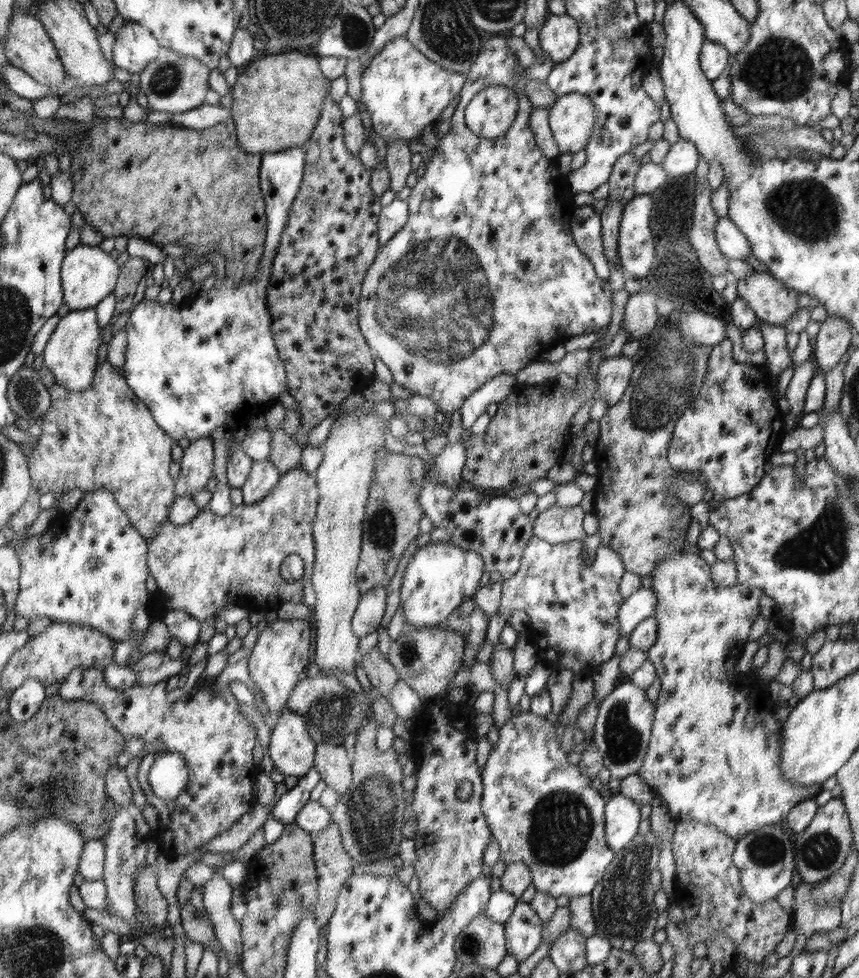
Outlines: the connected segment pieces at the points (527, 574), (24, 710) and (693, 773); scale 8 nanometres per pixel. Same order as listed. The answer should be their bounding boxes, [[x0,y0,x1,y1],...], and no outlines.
[[499,537,625,674],[7,678,47,722],[636,536,821,840]]

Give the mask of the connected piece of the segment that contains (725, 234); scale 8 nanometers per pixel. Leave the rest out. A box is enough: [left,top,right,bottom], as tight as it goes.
[715,216,753,261]

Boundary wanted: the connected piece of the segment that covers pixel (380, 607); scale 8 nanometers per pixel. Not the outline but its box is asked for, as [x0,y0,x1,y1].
[351,587,387,638]

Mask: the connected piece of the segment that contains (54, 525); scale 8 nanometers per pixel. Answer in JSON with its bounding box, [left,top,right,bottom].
[14,489,150,641]

